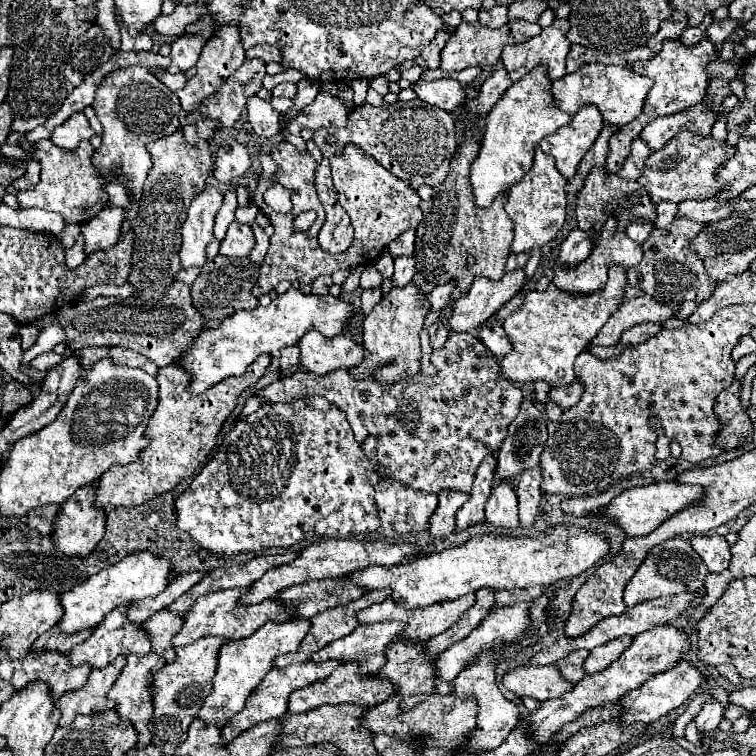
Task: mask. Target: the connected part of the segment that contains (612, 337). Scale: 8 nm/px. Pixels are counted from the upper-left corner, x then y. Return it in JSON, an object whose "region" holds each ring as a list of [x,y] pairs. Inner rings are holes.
{"region":[[[626,285],[626,299],[620,305],[620,309],[614,313],[614,317],[608,319],[608,323],[600,329],[600,333],[592,339],[594,345],[616,345],[620,335],[640,323],[662,323],[678,313],[680,305],[666,305],[660,301],[654,301],[654,297],[642,293],[640,289],[634,289],[632,285]]]}

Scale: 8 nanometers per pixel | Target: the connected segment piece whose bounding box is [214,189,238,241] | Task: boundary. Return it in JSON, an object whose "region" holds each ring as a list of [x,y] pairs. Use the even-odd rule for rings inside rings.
{"region":[[[228,189],[224,193],[224,203],[222,203],[222,207],[220,207],[218,215],[216,215],[216,223],[214,223],[214,237],[218,241],[224,239],[228,225],[234,221],[236,207],[238,207],[238,203],[236,203],[236,191],[234,189]]]}

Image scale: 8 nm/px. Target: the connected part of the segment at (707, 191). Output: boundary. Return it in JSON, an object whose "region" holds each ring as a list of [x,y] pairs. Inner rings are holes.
{"region":[[[686,131],[648,157],[646,169],[638,177],[638,183],[648,191],[652,203],[660,203],[660,201],[682,203],[688,199],[696,199],[696,201],[710,199],[722,189],[726,189],[726,185],[722,185],[716,179],[716,171],[732,155],[734,155],[734,145],[714,139],[712,133],[708,133],[708,137],[698,137],[698,133]]]}

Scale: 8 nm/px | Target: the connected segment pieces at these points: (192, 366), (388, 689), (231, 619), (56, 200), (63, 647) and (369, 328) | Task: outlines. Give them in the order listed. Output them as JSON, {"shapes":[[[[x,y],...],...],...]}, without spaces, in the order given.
{"shapes":[[[[290,287],[284,295],[278,295],[278,299],[274,299],[268,307],[256,307],[252,311],[238,311],[238,313],[226,317],[226,321],[222,321],[222,325],[212,327],[208,331],[202,331],[196,337],[196,341],[190,345],[190,349],[184,351],[176,363],[180,363],[184,369],[188,369],[192,373],[190,393],[204,393],[208,387],[220,383],[226,377],[242,375],[246,371],[246,367],[256,361],[258,355],[262,355],[262,353],[276,353],[282,347],[296,345],[304,337],[304,333],[310,331],[310,329],[316,329],[316,331],[320,331],[326,337],[340,335],[348,327],[348,319],[350,317],[352,317],[352,305],[348,305],[340,297],[334,297],[330,293],[318,297],[314,293],[302,293],[300,289]]],[[[350,663],[350,665],[340,665],[330,677],[316,681],[314,685],[296,689],[290,695],[288,711],[294,715],[294,713],[306,713],[320,705],[338,705],[338,703],[354,703],[354,705],[374,707],[374,705],[386,701],[390,695],[394,695],[394,687],[390,685],[390,681],[378,681],[376,673],[370,677],[362,677],[362,673],[358,673],[358,665]]],[[[236,587],[236,589],[226,589],[226,591],[216,591],[216,593],[208,593],[204,597],[198,597],[196,603],[184,613],[184,625],[180,629],[180,633],[172,639],[174,647],[180,645],[190,645],[200,637],[208,637],[208,635],[220,635],[228,641],[236,641],[236,639],[244,639],[250,637],[254,631],[258,631],[264,623],[268,621],[288,621],[290,615],[286,613],[286,609],[282,609],[282,605],[278,605],[278,601],[274,599],[266,599],[258,605],[242,605],[240,603],[240,595],[246,591],[248,587]]],[[[42,139],[36,143],[36,149],[30,149],[30,151],[34,151],[34,155],[38,157],[38,161],[42,165],[42,175],[40,175],[40,183],[34,189],[18,191],[20,207],[38,207],[38,209],[56,211],[66,219],[66,223],[84,223],[84,221],[90,221],[92,217],[96,217],[108,205],[108,193],[104,191],[104,185],[118,181],[118,169],[114,169],[114,175],[112,173],[104,175],[102,171],[96,171],[90,161],[90,157],[94,153],[94,147],[90,145],[90,141],[80,141],[76,151],[68,151],[68,149],[58,149],[50,139]]],[[[54,625],[34,641],[32,649],[34,651],[56,649],[56,651],[62,651],[62,653],[70,653],[70,649],[74,649],[74,645],[86,641],[86,637],[90,637],[92,631],[94,629],[86,629],[86,633],[58,633],[58,625]]],[[[410,283],[406,287],[392,287],[366,315],[364,319],[364,347],[368,349],[368,355],[364,361],[350,369],[354,377],[362,377],[364,369],[376,369],[376,379],[380,383],[394,383],[404,377],[412,377],[420,371],[420,329],[424,327],[424,313],[430,311],[428,297],[420,291],[416,283]]]]}

